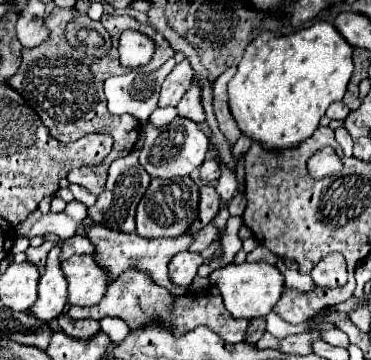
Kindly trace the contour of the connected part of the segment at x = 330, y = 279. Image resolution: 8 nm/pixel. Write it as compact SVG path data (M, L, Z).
M338 253L326 255L314 269L312 279L318 287L338 287L346 283L346 261Z

